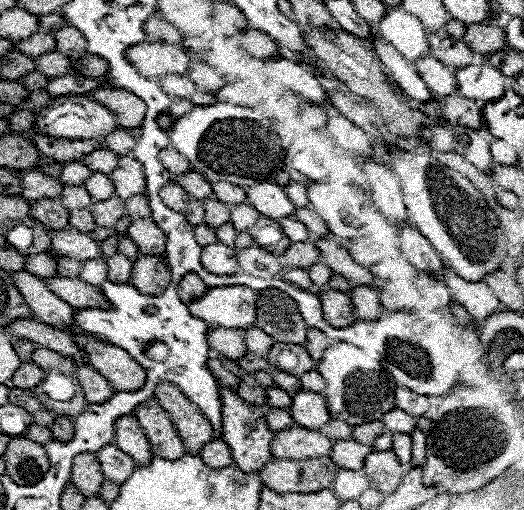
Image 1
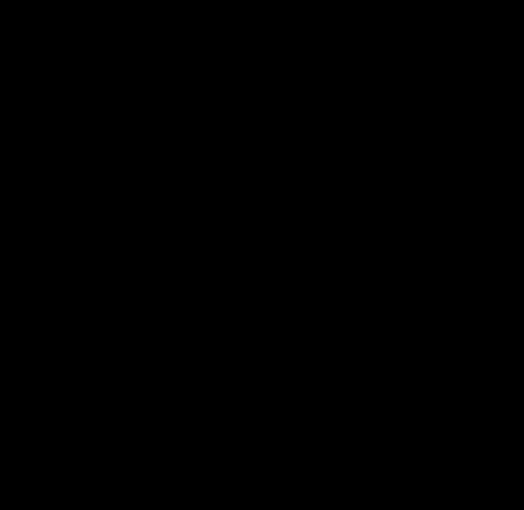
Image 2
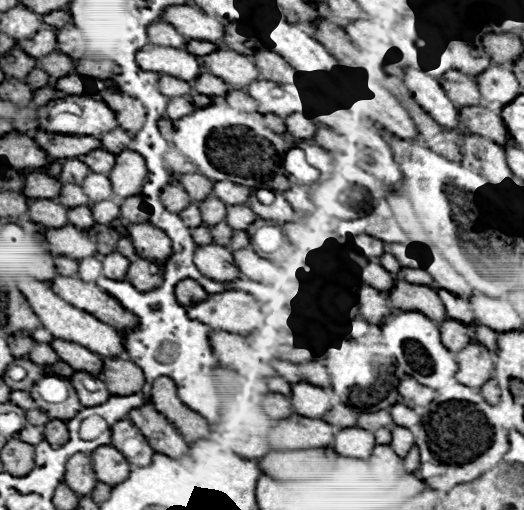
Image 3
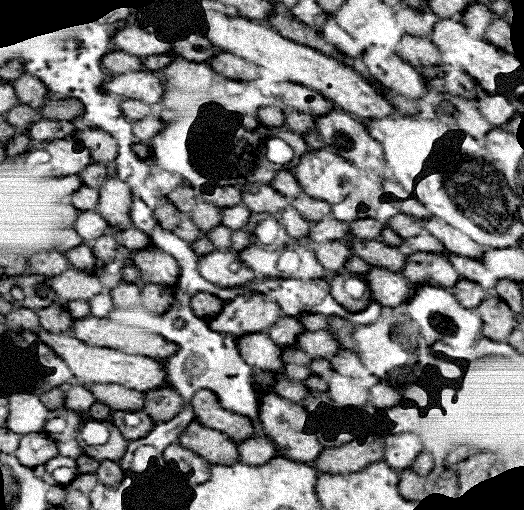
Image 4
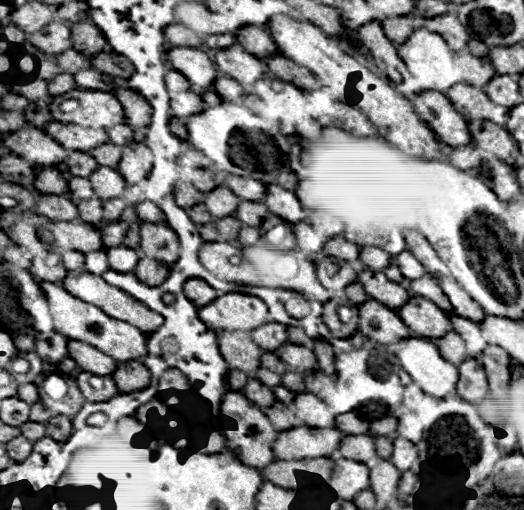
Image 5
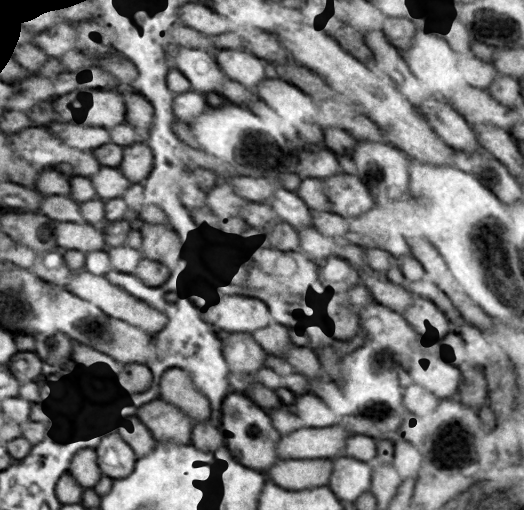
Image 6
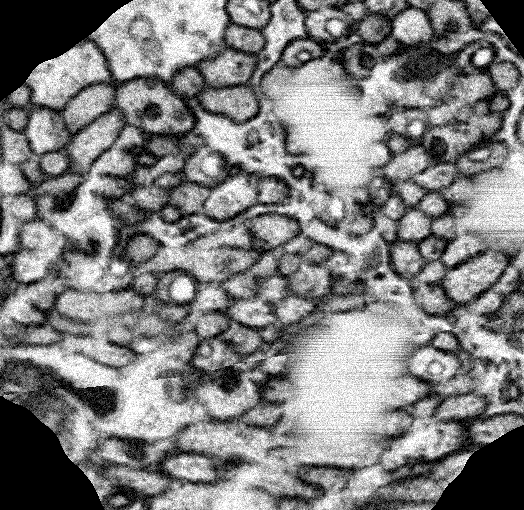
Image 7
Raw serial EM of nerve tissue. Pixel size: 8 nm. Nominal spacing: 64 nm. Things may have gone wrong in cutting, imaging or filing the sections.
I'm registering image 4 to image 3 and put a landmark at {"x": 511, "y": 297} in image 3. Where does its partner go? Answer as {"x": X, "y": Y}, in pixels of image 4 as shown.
{"x": 513, "y": 238}

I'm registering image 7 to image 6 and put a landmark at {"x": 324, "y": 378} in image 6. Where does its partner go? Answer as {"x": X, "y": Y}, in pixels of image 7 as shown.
{"x": 127, "y": 196}

